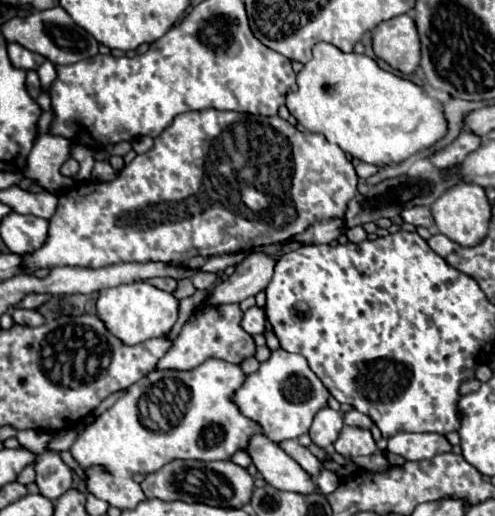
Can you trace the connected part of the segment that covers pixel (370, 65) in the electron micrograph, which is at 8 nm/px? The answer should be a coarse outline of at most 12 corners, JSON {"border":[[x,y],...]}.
{"border":[[326,42],[286,106],[352,158],[400,164],[442,102]]}

